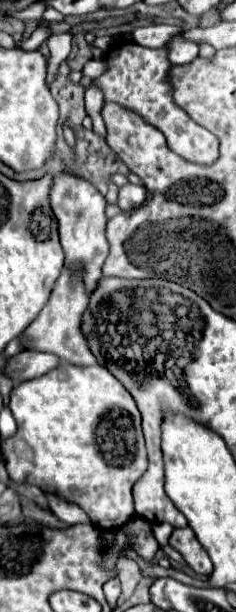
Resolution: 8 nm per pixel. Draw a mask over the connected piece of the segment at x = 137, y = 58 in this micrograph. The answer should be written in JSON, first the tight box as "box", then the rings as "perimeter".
{"box":[91,41,219,165],"perimeter":[[[119,41],[107,51],[105,73],[93,79],[91,85],[103,91],[107,103],[111,101],[125,109],[131,109],[141,115],[149,125],[157,127],[165,135],[167,145],[173,153],[187,159],[189,163],[211,165],[219,157],[219,143],[213,133],[197,125],[177,103],[173,103],[173,87],[169,81],[171,67],[173,65],[169,61],[167,45],[161,49],[149,49],[133,41]]]}

